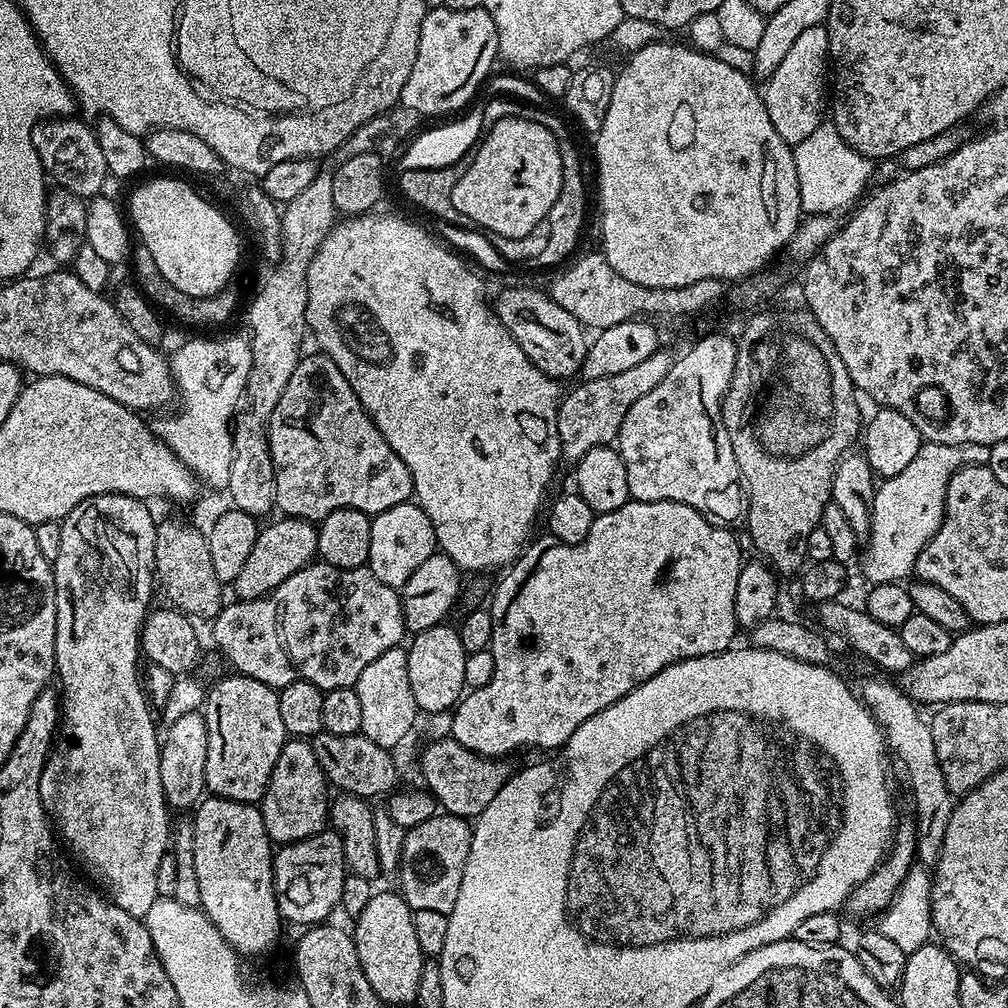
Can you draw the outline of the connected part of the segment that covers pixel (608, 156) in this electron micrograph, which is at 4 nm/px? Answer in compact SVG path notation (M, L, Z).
M657 42L655 44L642 46L642 50L631 53L631 55L625 59L628 61L625 62L624 69L622 69L621 72L617 71L615 73L616 81L614 82L614 90L610 94L610 110L606 110L606 118L602 122L599 132L595 133L594 136L594 140L596 140L596 168L600 171L600 236L604 239L602 251L604 252L607 261L610 262L610 266L612 266L622 278L637 283L638 286L642 287L684 287L693 285L694 282L701 281L702 278L718 278L727 282L747 280L749 276L759 273L761 269L765 267L763 264L766 263L775 252L783 253L785 249L787 249L793 234L796 232L796 228L799 227L802 221L798 170L795 169L793 145L784 141L781 134L778 134L777 130L774 128L774 123L770 120L770 116L767 114L767 106L764 104L764 97L761 89L759 87L756 89L755 86L752 85L753 77L749 75L749 73L734 70L734 66L726 66L726 62L722 62L719 55L702 52L699 48L693 48L687 43L684 43L685 45L664 43L665 42Z

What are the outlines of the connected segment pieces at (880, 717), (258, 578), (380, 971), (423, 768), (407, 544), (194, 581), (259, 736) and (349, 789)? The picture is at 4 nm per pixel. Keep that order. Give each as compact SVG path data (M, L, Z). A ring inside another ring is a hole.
M868 680L858 688L858 692L883 732L891 755L896 755L904 763L904 772L908 775L909 786L912 787L912 804L916 807L916 860L921 864L934 866L942 854L942 842L946 838L946 826L950 826L954 797L946 786L946 778L942 778L942 766L938 766L932 725L920 713L923 711L916 701L910 699L893 681L891 684L888 680Z
M279 518L273 524L261 527L254 547L250 549L246 563L238 574L234 585L235 595L242 600L263 600L268 593L273 592L290 574L302 570L307 564L317 559L318 534L317 525L310 520L295 518Z
M396 890L373 891L370 902L366 902L366 910L355 917L354 924L352 941L356 943L358 962L362 966L362 974L366 974L366 982L370 982L370 990L374 990L386 1006L411 1005L418 994L418 982L422 978L426 957L418 946L414 918L404 897Z
M433 739L428 749L420 756L420 772L424 775L423 783L427 791L436 797L439 807L447 815L475 818L494 802L494 794L502 790L505 782L514 775L514 768L504 758L479 756L466 750L457 740Z
M415 502L390 506L390 510L382 510L372 516L370 526L370 554L366 567L378 578L378 582L386 582L386 586L397 590L430 558L430 554L438 551L434 526L428 515Z
M160 520L154 538L155 579L168 595L167 603L189 618L210 622L220 613L222 585L210 562L208 537L184 520Z
M231 675L222 677L212 689L209 687L204 697L202 715L208 735L204 786L211 795L224 800L256 804L264 798L274 762L278 762L289 734L278 710L279 691L252 676Z
M323 731L311 737L310 743L314 758L318 758L318 766L322 766L324 771L324 779L333 789L340 788L336 790L341 793L361 798L384 798L401 783L396 773L396 760L392 757L395 755L389 749L378 746L378 742L370 742L370 738L363 734L330 734Z

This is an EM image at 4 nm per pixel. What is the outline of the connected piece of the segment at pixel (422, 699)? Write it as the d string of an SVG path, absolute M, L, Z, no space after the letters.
M447 623L435 624L430 630L422 630L411 637L412 644L407 645L408 665L410 666L410 690L414 690L414 702L421 713L447 712L455 709L458 701L465 695L464 679L468 676L469 653L462 650L456 628Z

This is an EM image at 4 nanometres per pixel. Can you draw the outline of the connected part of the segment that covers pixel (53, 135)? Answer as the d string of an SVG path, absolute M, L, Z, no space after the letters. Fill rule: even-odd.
M49 118L41 120L32 129L34 150L42 162L45 173L59 187L73 192L75 196L93 198L105 191L104 183L110 180L101 147L96 141L95 131L77 118Z

